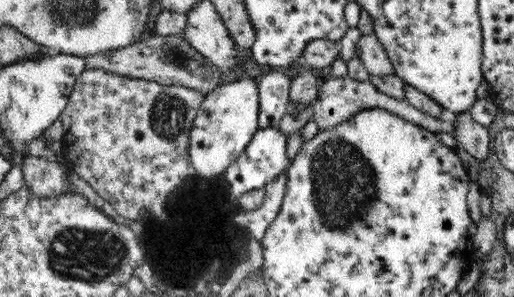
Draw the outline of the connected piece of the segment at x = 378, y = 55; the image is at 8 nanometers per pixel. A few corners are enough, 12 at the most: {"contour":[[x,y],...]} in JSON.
{"contour":[[374,33],[361,35],[357,55],[371,75],[395,75]]}

